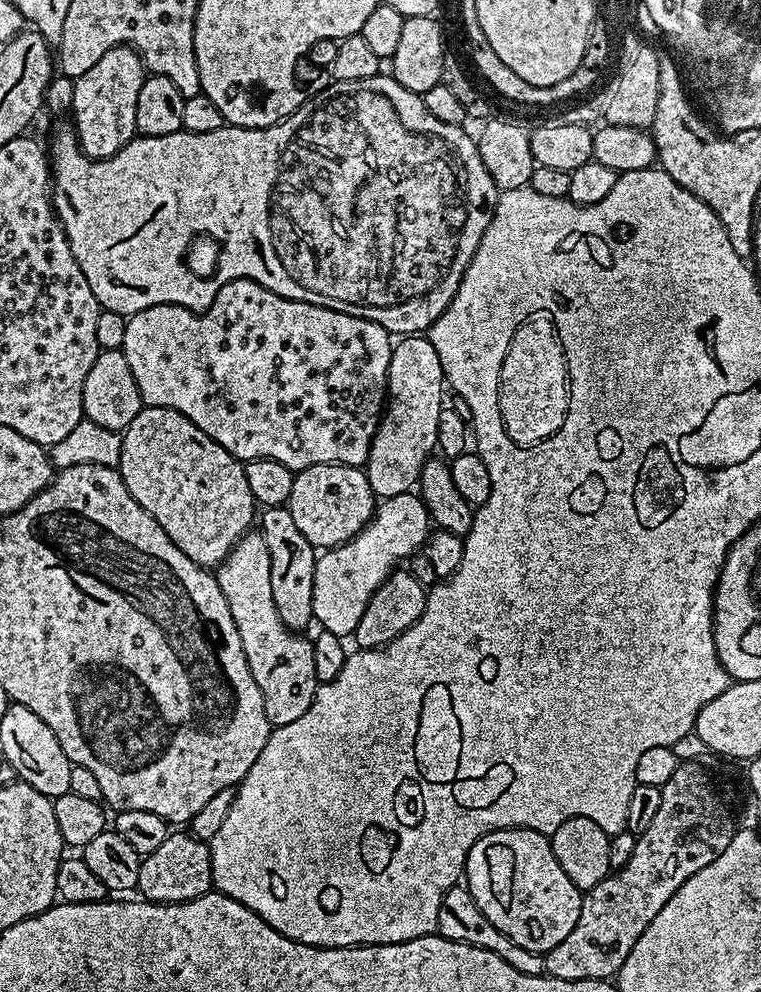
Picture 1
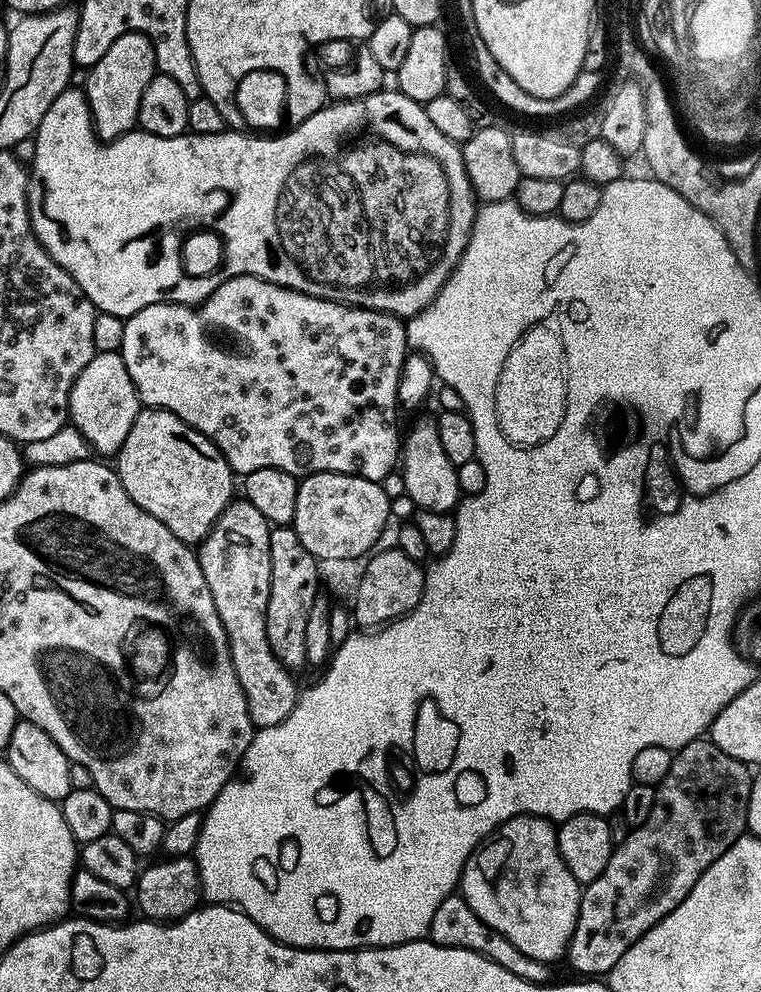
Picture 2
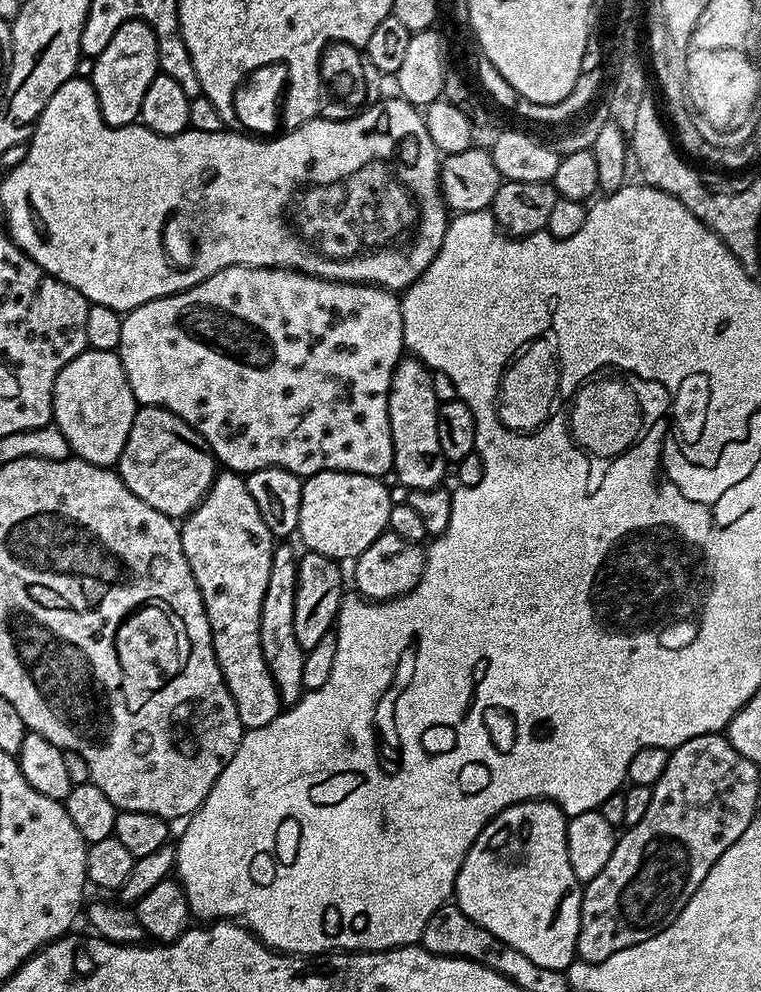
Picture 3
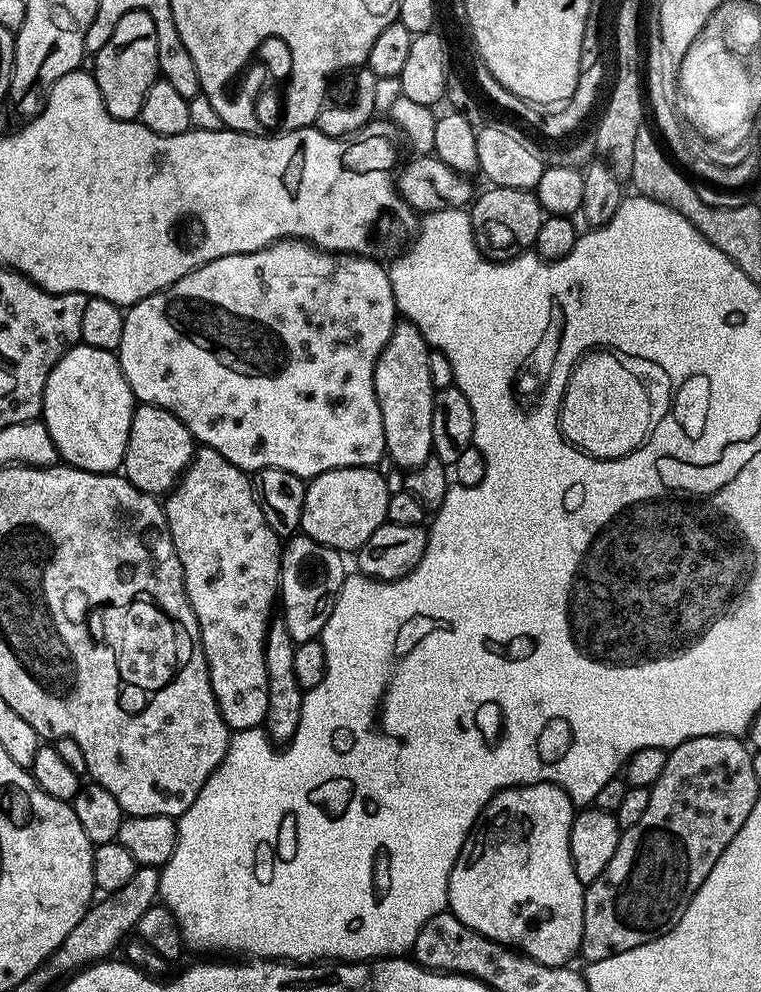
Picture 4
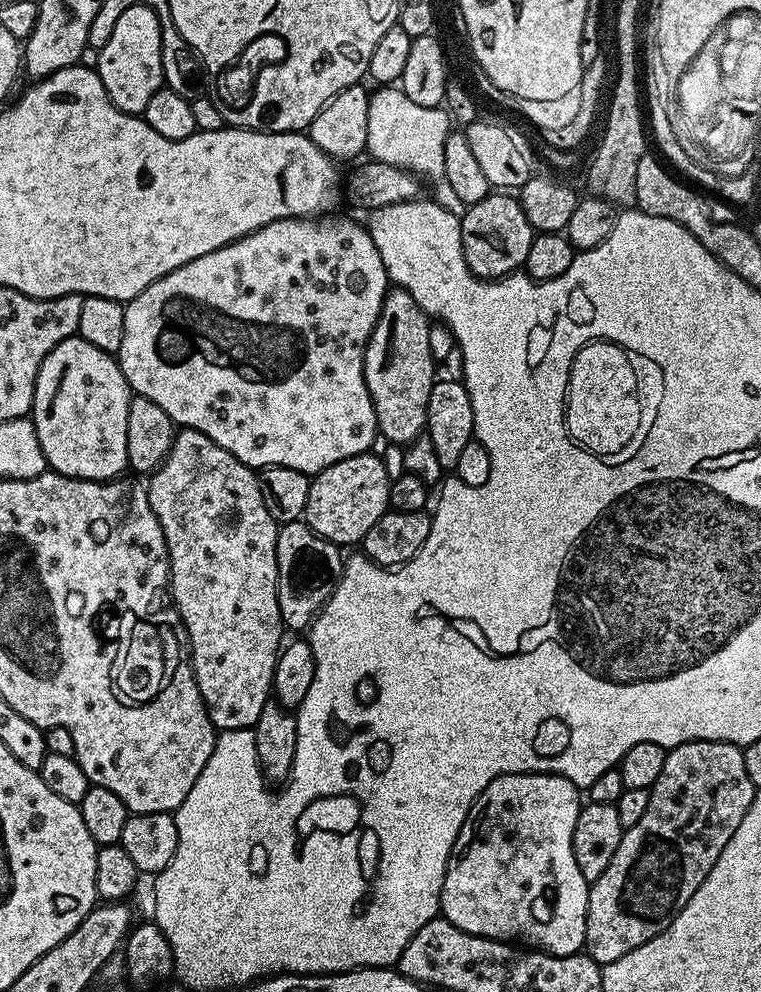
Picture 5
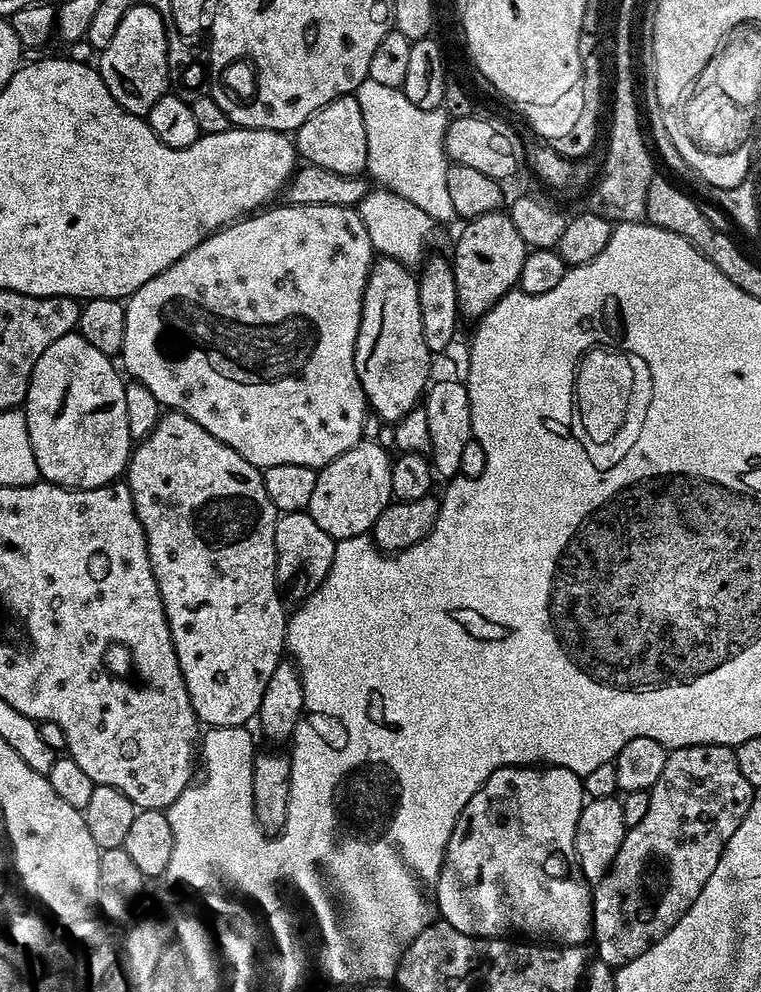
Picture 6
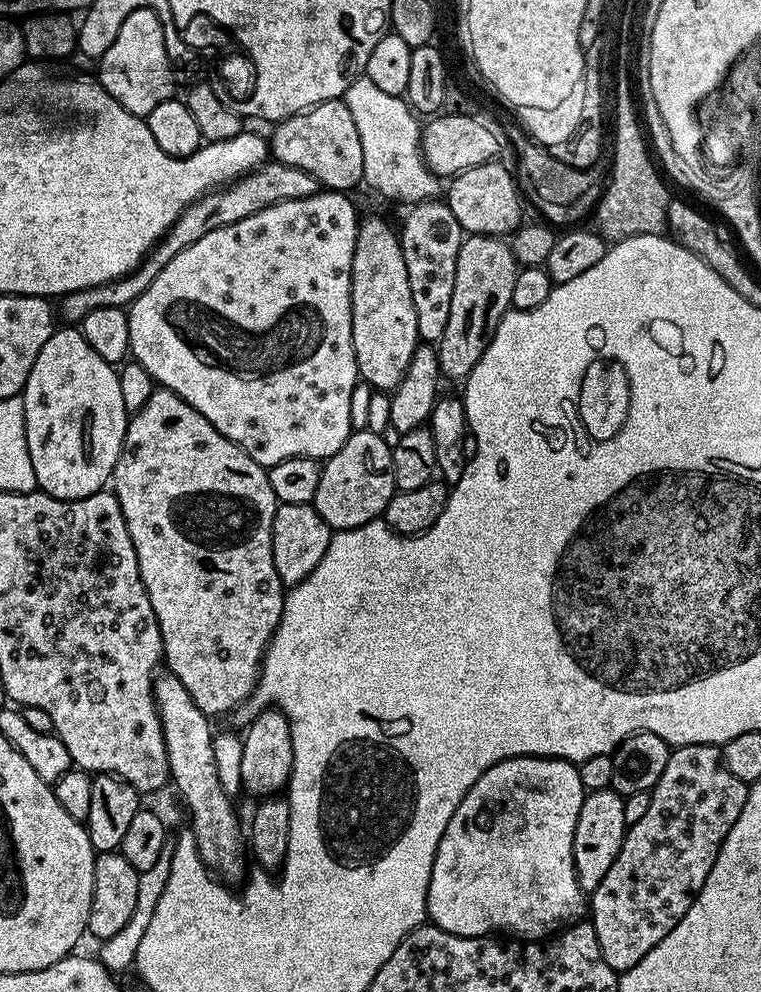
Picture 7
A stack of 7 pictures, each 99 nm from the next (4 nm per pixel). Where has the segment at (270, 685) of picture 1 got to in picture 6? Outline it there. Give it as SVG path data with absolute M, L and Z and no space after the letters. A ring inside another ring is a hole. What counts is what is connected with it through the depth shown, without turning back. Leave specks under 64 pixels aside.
M168 410L161 415L151 434L133 447L132 454L128 458L126 483L134 498L134 510L138 514L138 522L142 522L142 530L146 534L146 546L150 554L150 566L154 570L154 582L158 582L158 594L162 598L166 622L170 626L174 654L178 658L178 666L182 670L182 678L186 682L186 690L196 719L208 728L243 728L249 723L247 720L257 719L262 706L262 694L266 694L266 686L270 682L270 674L274 674L280 661L285 659L288 638L286 605L279 590L276 589L274 530L278 513L274 502L270 502L270 494L266 494L263 471L246 462L242 454L230 450L230 446L214 438L214 434L202 430L202 426L194 422L194 418L175 410Z

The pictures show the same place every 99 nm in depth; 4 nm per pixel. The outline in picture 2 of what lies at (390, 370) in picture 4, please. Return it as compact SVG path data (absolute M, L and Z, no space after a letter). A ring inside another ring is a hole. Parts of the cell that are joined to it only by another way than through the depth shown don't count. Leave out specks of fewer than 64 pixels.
M435 419L416 420L412 429L403 433L398 474L404 479L404 496L412 499L416 508L451 513L462 499L456 469L442 450Z

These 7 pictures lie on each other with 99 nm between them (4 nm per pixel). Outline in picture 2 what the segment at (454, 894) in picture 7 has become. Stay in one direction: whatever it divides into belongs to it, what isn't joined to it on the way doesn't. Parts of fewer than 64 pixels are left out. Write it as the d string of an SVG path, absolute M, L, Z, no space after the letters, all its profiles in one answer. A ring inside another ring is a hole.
M515 816L500 825L466 862L459 895L522 954L549 962L563 957L576 929L582 885L570 874L556 845L553 821L543 816Z

